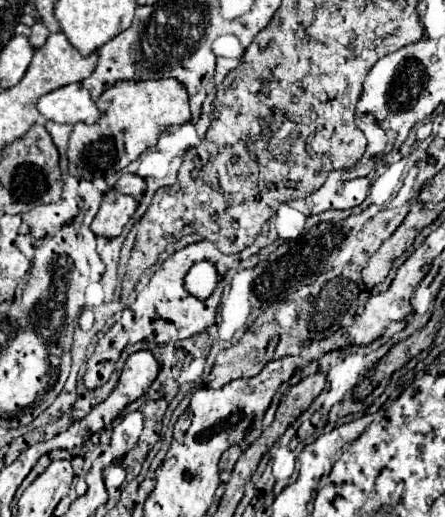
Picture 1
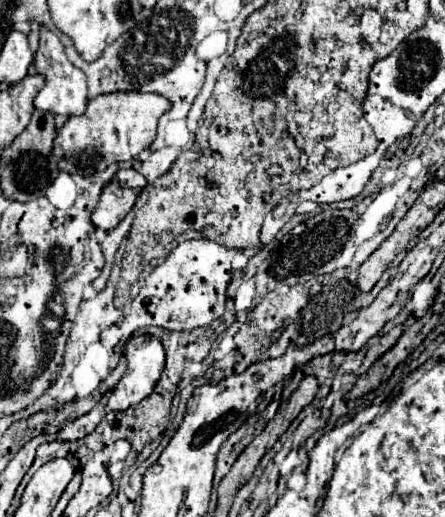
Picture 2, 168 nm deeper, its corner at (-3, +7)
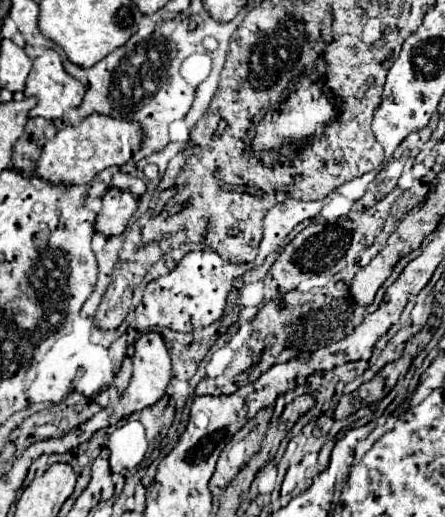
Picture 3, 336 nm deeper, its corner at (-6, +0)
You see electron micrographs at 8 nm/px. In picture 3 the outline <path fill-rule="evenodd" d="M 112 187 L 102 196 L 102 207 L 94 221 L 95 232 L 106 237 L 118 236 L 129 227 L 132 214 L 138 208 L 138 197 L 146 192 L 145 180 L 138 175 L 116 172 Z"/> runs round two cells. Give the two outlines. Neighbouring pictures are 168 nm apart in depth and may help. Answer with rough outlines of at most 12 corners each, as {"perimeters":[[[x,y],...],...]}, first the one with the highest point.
{"perimeters":[[[116,172],[112,187],[140,197],[146,192],[145,180],[138,175]],[[116,187],[102,196],[95,232],[118,236],[129,227],[138,197]]]}

